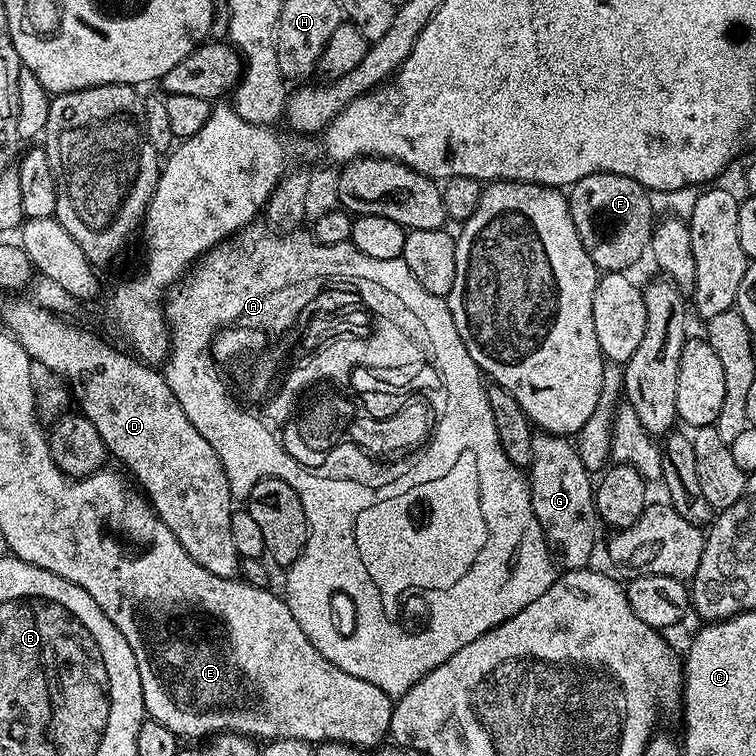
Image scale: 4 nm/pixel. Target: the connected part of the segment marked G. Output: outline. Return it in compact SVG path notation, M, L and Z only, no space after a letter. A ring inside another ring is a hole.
M537 431L532 438L534 458L526 470L526 484L532 494L532 515L538 518L551 545L553 561L561 569L587 568L593 563L598 517L594 499L594 480L582 466L575 443L567 436Z

